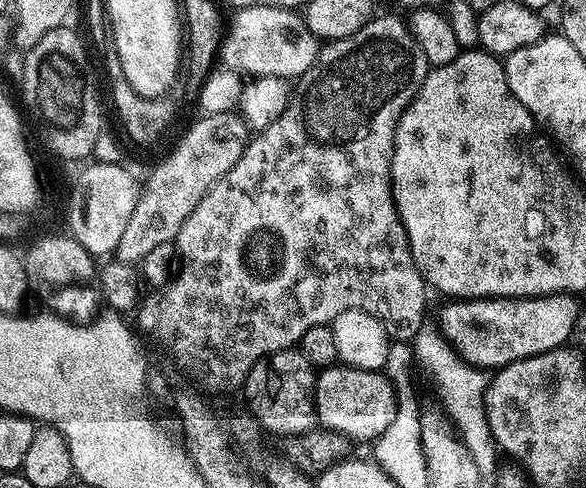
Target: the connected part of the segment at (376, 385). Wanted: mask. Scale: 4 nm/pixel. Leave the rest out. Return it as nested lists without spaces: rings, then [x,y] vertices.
[[[345,366],[321,369],[314,381],[314,411],[317,412],[317,423],[351,441],[374,442],[396,418],[399,393],[394,392],[393,382],[395,381],[385,371],[373,372]]]

